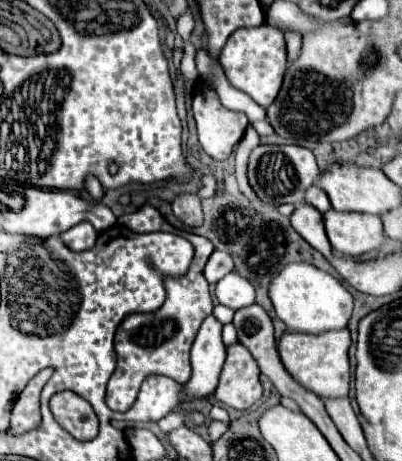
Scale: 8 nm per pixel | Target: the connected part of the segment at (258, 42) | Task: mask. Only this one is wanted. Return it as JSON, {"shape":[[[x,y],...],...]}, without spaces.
{"shape":[[[267,22],[257,28],[239,28],[229,36],[217,60],[223,66],[227,80],[237,90],[249,94],[259,106],[267,108],[277,98],[287,68],[287,50],[285,50],[283,32]]]}

